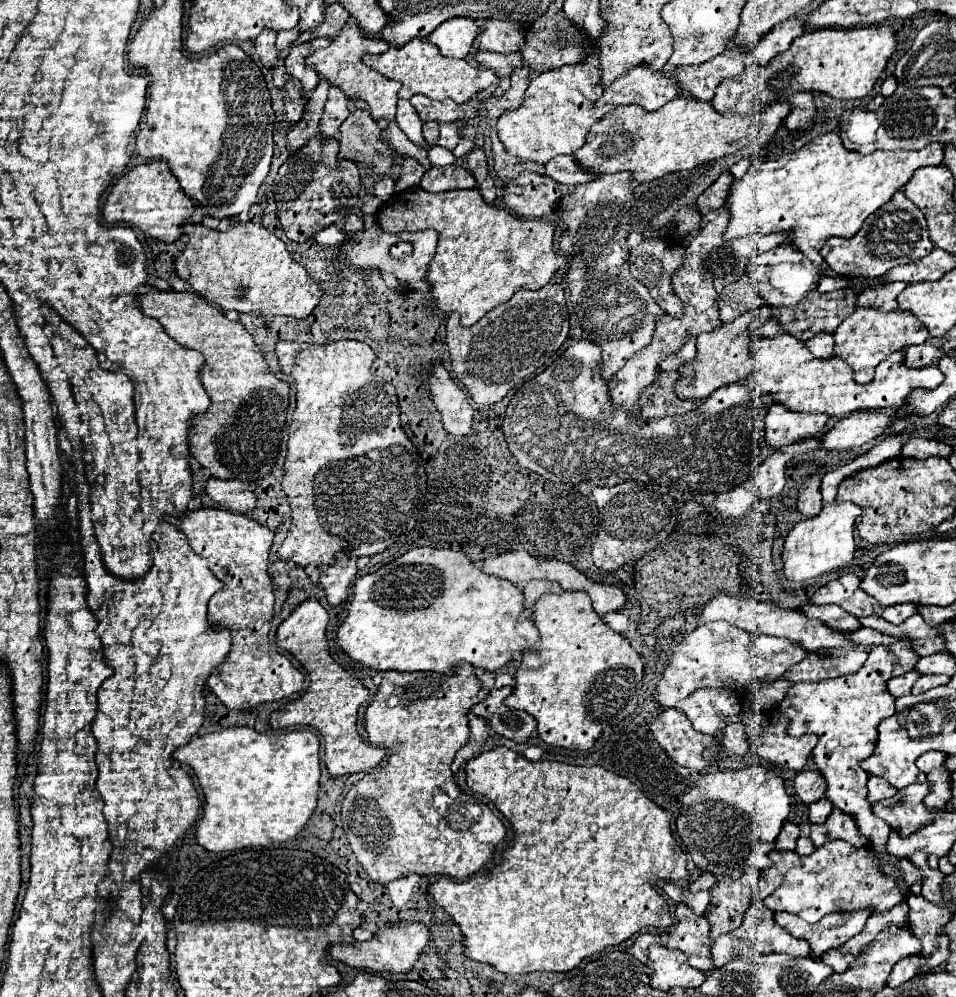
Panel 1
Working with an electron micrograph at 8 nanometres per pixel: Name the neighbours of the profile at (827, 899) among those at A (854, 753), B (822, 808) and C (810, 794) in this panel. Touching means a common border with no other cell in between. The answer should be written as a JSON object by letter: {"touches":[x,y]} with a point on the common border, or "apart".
{"A":{"touches":[891,879]},"B":"apart","C":"apart"}

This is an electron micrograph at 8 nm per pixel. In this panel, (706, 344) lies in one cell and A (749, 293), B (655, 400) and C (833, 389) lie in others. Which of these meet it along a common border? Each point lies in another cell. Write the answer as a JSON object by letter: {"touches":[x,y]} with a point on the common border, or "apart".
{"A":{"touches":[743,314]},"B":{"touches":[679,396]},"C":{"touches":[751,343]}}

